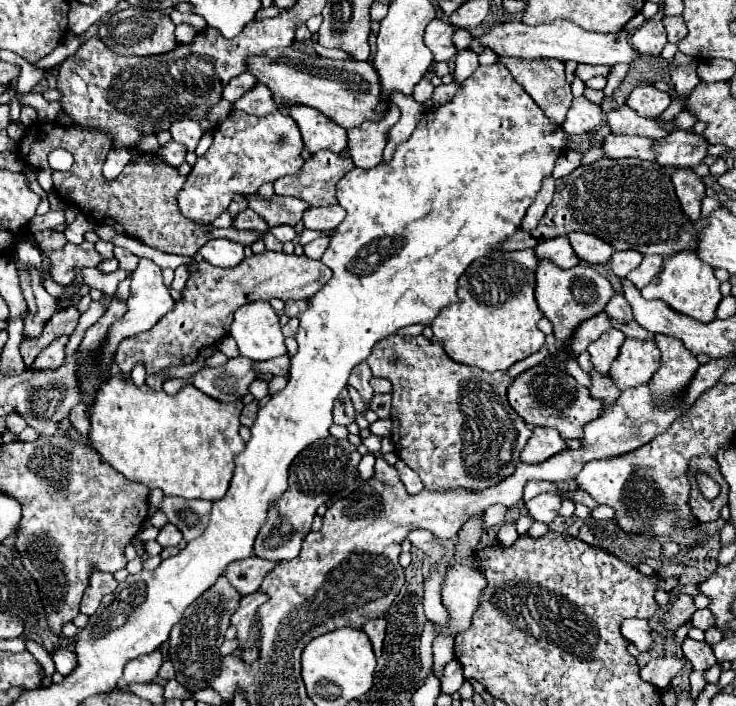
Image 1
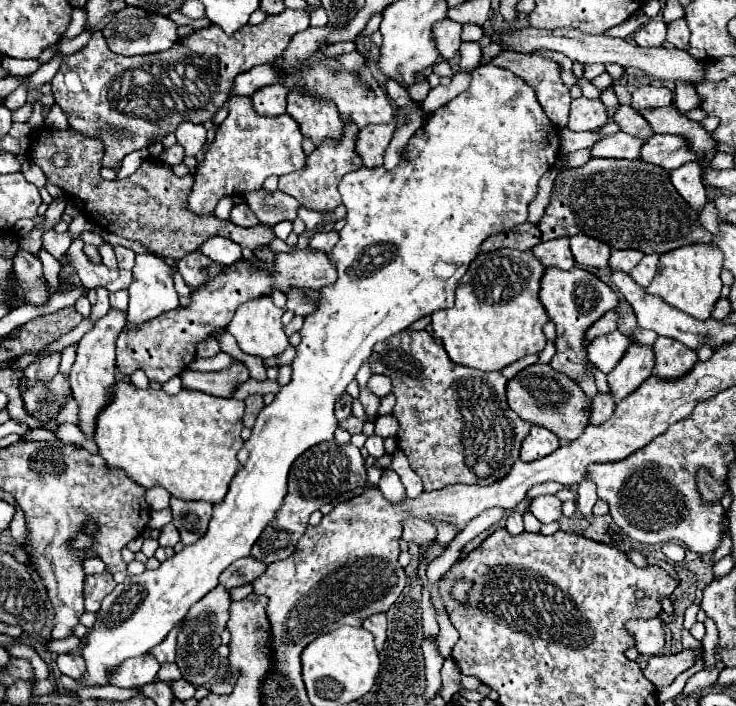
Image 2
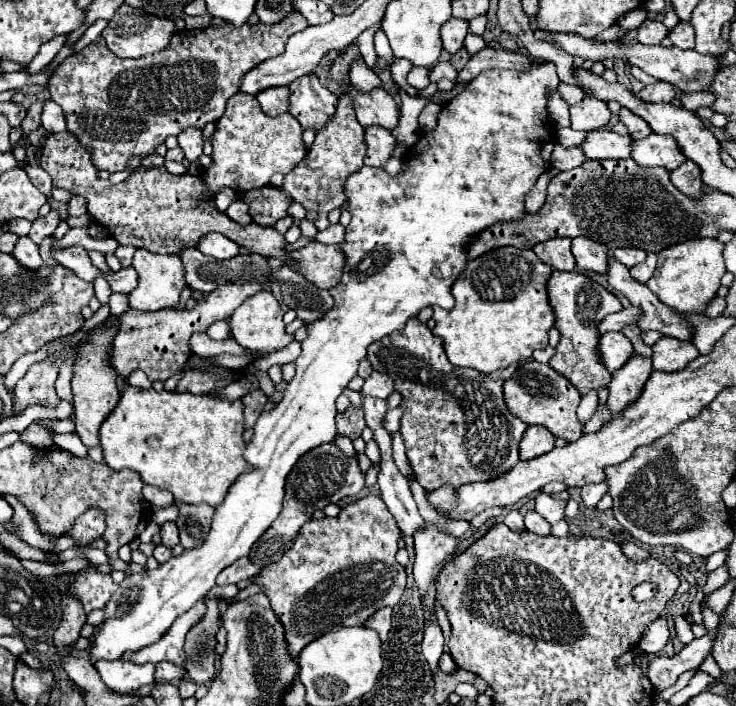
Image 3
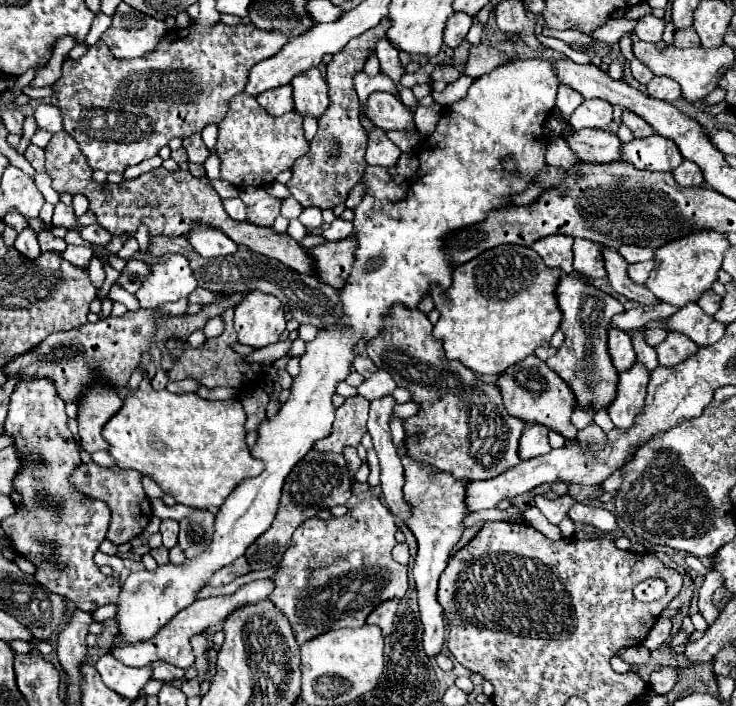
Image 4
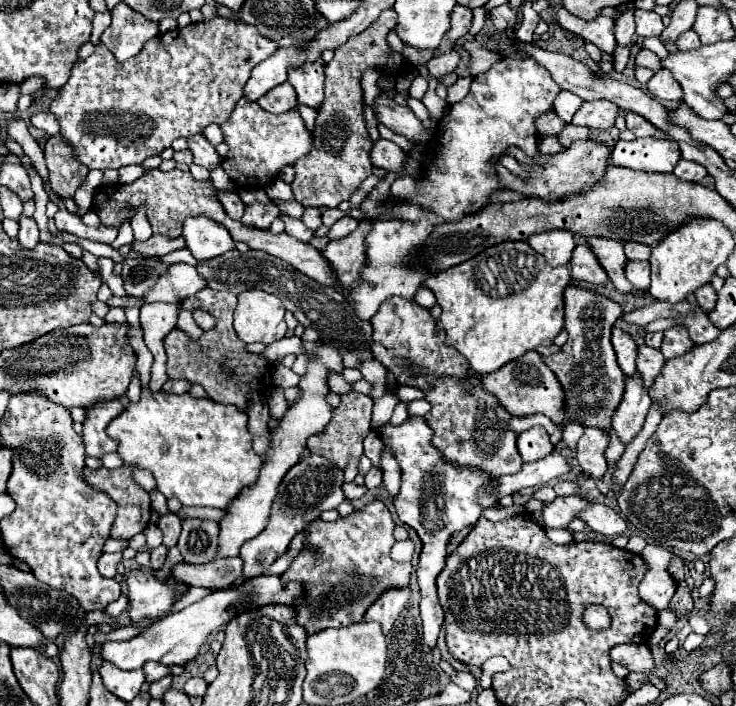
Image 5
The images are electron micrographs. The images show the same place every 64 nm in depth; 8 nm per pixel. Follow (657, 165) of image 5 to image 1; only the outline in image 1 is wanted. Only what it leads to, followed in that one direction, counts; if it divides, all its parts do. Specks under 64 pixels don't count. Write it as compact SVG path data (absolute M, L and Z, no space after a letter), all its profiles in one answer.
M676 130L664 140L656 140L654 144L656 162L660 166L680 166L680 168L692 168L700 164L700 160L708 154L706 148L708 142L704 140L704 136L682 130Z

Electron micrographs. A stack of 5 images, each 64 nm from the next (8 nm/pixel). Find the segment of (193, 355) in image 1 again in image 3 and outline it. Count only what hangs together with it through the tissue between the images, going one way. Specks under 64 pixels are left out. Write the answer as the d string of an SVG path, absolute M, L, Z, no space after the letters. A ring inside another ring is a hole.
M318 242L288 252L288 258L294 262L294 270L318 288L332 288L338 284L346 262L344 254L340 254L340 246L324 246ZM244 282L244 284L220 284L220 288L206 292L204 300L198 300L192 310L158 310L158 312L134 312L128 310L120 316L120 330L114 338L112 350L112 366L122 378L128 378L132 370L142 368L146 376L154 382L166 382L172 374L180 372L186 360L192 356L188 340L196 332L206 332L214 322L228 320L234 310L256 292L264 290L260 282Z

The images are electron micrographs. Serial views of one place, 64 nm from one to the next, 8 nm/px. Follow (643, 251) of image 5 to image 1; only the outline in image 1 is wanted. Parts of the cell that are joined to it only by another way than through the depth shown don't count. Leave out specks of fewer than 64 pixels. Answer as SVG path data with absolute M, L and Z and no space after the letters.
M626 250L626 252L614 252L612 254L612 272L620 278L626 278L628 272L632 272L640 262L642 262L642 254L636 250Z

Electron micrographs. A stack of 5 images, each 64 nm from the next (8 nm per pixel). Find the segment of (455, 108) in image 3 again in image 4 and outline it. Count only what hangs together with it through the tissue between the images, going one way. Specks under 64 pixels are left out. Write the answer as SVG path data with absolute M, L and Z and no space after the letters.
M516 60L498 66L490 74L476 78L462 100L442 108L442 116L434 134L426 136L422 140L420 150L416 152L420 166L412 178L406 178L402 184L396 184L386 172L386 168L366 166L366 172L360 178L360 184L366 186L366 192L360 204L352 208L354 212L352 236L358 242L358 250L354 252L354 264L350 276L346 284L338 290L344 318L340 318L334 328L318 330L316 338L312 342L306 342L306 352L300 356L300 374L292 380L290 386L290 398L280 406L276 416L264 418L262 424L258 426L256 430L258 440L250 448L250 452L252 458L264 462L264 472L248 480L242 480L240 486L236 486L236 490L230 492L228 500L220 506L208 552L200 552L200 556L194 556L192 560L186 558L182 564L176 566L168 562L164 566L158 566L154 572L150 570L132 572L124 580L120 588L120 600L116 600L116 616L114 616L118 624L118 634L108 646L108 652L118 646L138 644L156 636L156 630L160 630L182 608L190 606L196 600L198 592L208 586L208 580L212 578L214 572L232 564L236 558L244 556L248 546L254 544L256 538L262 536L262 532L274 522L286 476L296 466L296 462L300 462L304 454L312 450L312 446L318 440L330 436L332 432L332 422L336 412L332 404L332 396L336 394L336 384L344 382L352 372L352 362L356 358L356 350L354 350L356 344L360 340L368 342L384 330L382 318L390 314L394 304L416 308L420 300L430 294L432 286L448 290L454 264L450 256L446 256L444 252L442 238L454 230L480 224L482 220L486 220L488 212L496 208L512 206L510 196L524 192L536 180L536 172L544 168L546 144L548 144L544 124L552 114L558 84L560 84L558 76L552 70L552 62L548 60Z

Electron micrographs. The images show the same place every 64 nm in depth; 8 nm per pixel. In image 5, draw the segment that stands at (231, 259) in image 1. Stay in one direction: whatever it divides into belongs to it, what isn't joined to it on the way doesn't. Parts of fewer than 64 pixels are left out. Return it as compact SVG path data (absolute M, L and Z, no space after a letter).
M204 216L188 218L182 236L196 260L210 260L236 248L228 230Z

